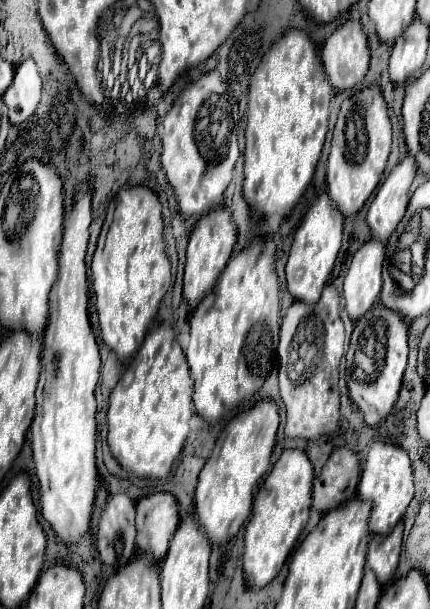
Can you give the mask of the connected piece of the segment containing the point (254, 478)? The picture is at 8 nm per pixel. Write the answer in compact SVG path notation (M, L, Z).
M260 400L252 406L252 410L246 410L232 418L226 428L220 432L216 446L206 460L200 476L198 476L198 486L196 486L196 516L200 526L206 530L208 538L212 542L228 542L230 538L236 536L236 532L242 528L244 520L250 516L252 510L252 492L258 480L268 472L270 468L270 454L274 448L276 440L276 430L278 430L280 418L278 418L278 406L272 400Z

